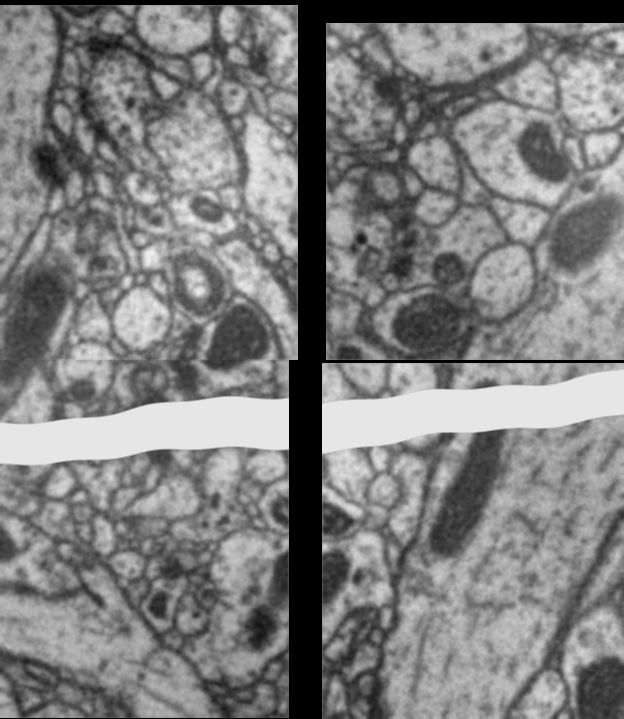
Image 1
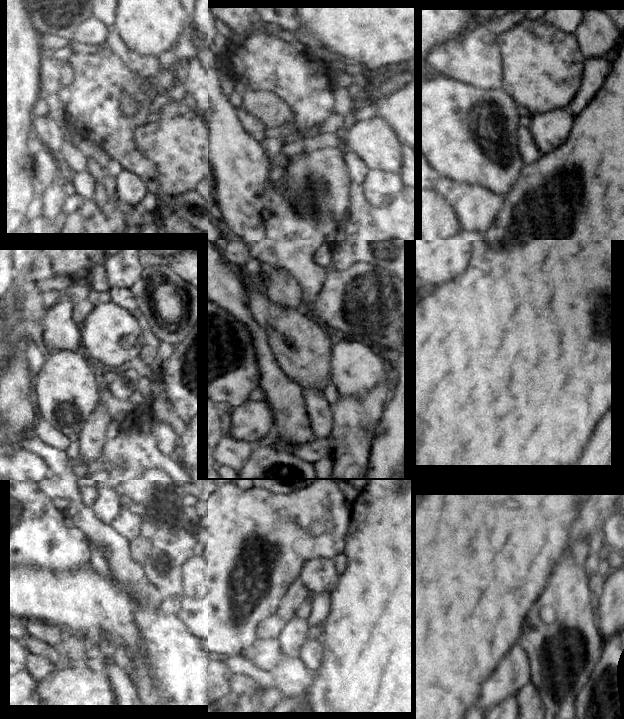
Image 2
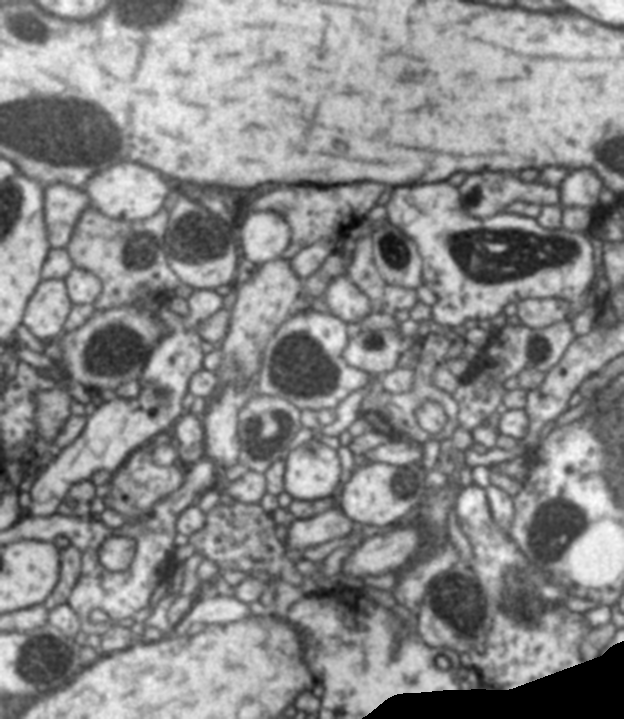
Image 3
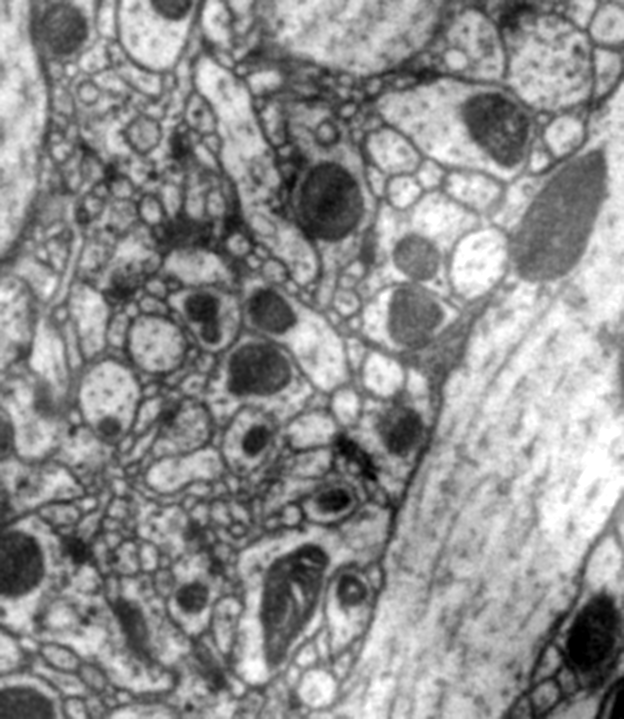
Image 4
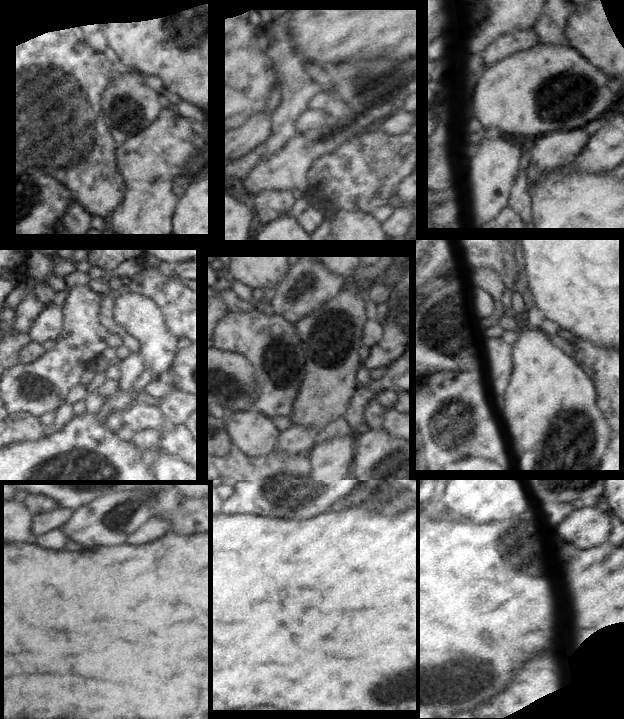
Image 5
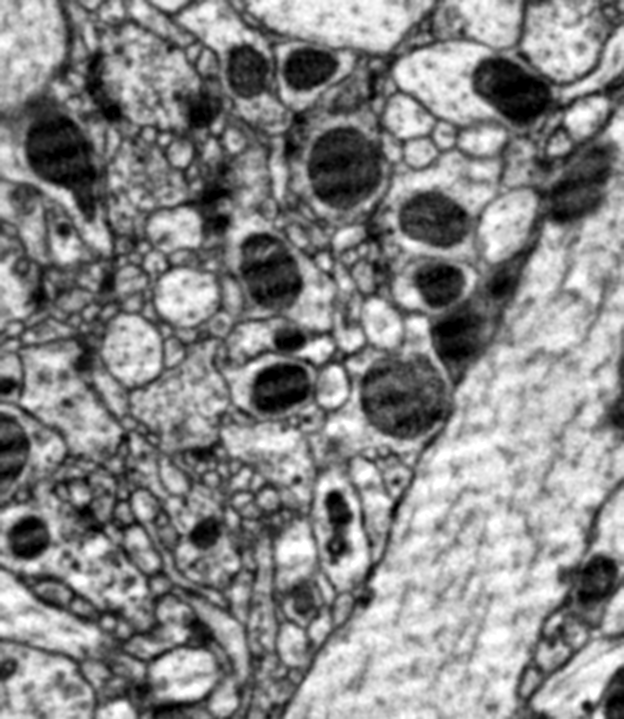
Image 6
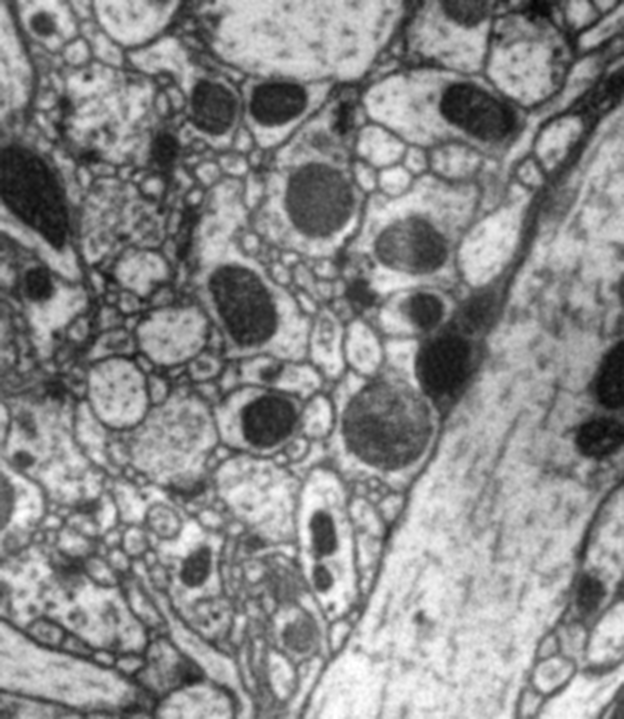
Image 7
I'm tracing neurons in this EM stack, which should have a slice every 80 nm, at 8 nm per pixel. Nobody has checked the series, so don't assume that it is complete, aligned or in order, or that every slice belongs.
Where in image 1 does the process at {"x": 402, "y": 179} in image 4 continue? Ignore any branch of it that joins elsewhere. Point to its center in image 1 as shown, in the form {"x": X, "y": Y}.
{"x": 435, "y": 208}

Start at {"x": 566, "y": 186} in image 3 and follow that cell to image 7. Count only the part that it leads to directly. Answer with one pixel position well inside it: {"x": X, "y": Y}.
{"x": 281, "y": 672}

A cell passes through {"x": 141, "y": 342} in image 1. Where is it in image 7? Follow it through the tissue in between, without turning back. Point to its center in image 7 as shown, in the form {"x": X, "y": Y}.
{"x": 172, "y": 335}

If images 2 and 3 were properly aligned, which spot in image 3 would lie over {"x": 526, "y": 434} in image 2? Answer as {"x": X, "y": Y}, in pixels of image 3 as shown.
{"x": 277, "y": 40}

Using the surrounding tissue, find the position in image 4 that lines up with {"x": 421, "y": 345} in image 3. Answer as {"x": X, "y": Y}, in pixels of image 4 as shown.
{"x": 234, "y": 491}

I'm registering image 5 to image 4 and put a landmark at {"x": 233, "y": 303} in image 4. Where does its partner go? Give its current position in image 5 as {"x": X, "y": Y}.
{"x": 324, "y": 307}

